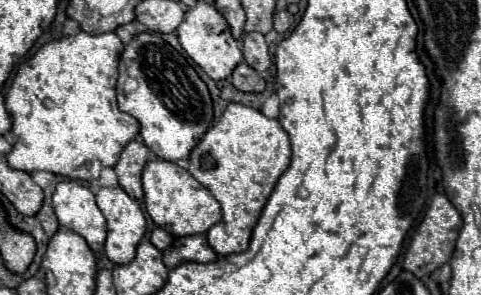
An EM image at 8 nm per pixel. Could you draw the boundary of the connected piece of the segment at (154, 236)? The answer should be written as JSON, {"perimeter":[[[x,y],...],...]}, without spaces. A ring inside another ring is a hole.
{"perimeter":[[[154,228],[152,234],[150,234],[150,242],[152,242],[158,250],[164,250],[164,248],[170,246],[172,236],[170,236],[166,230],[162,230],[162,228]]]}

